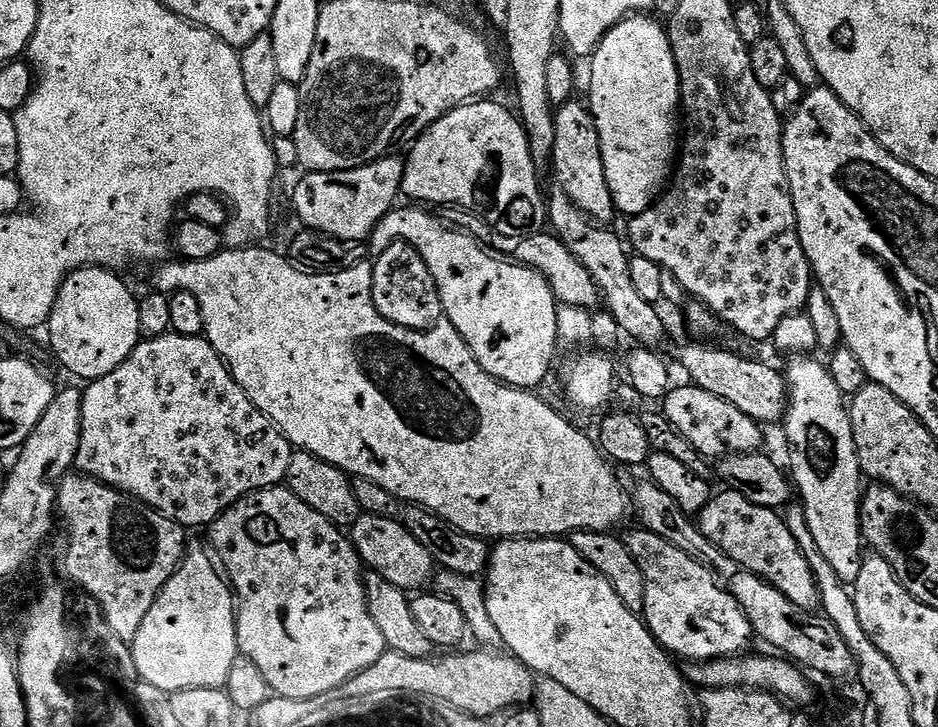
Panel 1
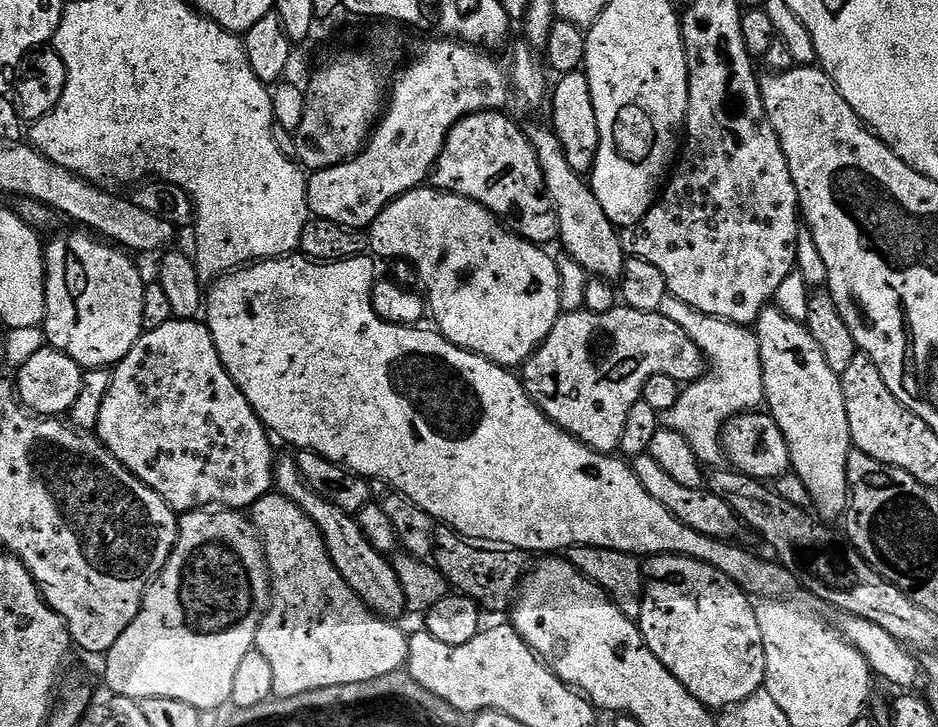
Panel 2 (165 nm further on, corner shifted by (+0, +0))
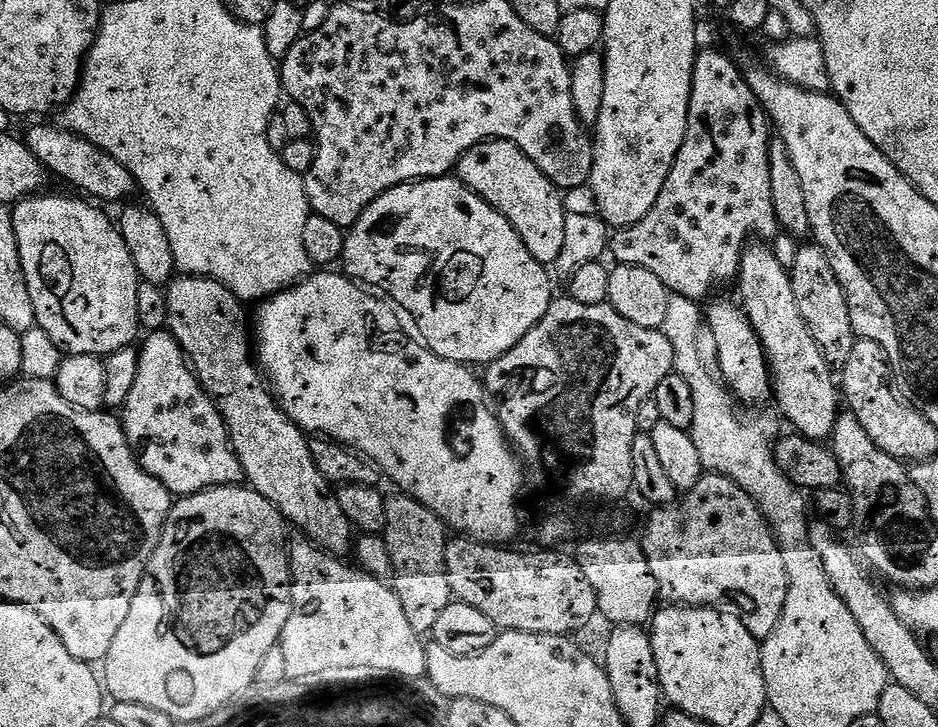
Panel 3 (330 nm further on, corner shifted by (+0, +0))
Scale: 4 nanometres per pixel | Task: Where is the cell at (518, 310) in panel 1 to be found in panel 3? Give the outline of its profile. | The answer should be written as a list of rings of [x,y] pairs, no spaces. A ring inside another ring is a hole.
[[[451,175],[437,176],[430,180],[418,180],[411,184],[400,184],[392,188],[368,207],[357,219],[351,228],[347,229],[344,237],[344,259],[342,268],[347,275],[361,285],[372,290],[379,290],[397,309],[409,312],[416,319],[416,328],[419,339],[428,347],[435,356],[458,362],[469,366],[487,366],[494,363],[502,354],[514,350],[534,326],[538,326],[540,319],[546,314],[546,310],[552,305],[554,293],[552,293],[552,280],[547,276],[549,269],[537,265],[534,254],[522,242],[522,238],[514,230],[514,226],[500,212],[496,212],[483,200],[481,196],[464,187],[464,183]]]

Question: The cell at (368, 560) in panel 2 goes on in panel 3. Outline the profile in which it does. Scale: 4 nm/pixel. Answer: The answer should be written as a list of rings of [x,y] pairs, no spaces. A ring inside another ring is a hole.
[[[181,275],[173,279],[166,288],[168,297],[168,327],[178,346],[182,346],[184,357],[192,365],[200,380],[200,387],[208,391],[212,401],[219,407],[231,435],[232,448],[242,462],[245,481],[256,492],[262,494],[280,511],[287,523],[292,523],[316,547],[331,552],[335,556],[344,556],[354,542],[354,529],[342,506],[336,498],[336,492],[319,474],[314,466],[307,438],[303,429],[297,427],[279,405],[269,381],[254,359],[254,344],[250,339],[250,316],[244,313],[245,305],[226,286],[206,276]]]

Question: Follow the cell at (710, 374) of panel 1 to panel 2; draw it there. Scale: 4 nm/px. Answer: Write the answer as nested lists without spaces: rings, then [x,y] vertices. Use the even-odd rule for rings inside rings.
[[[617,306],[608,313],[587,310],[565,312],[554,322],[554,330],[540,344],[539,350],[522,365],[524,388],[530,398],[564,432],[580,440],[596,452],[612,454],[622,442],[626,418],[644,394],[646,382],[658,374],[666,374],[688,386],[706,372],[705,356],[687,336],[686,330],[659,312],[643,312]]]

